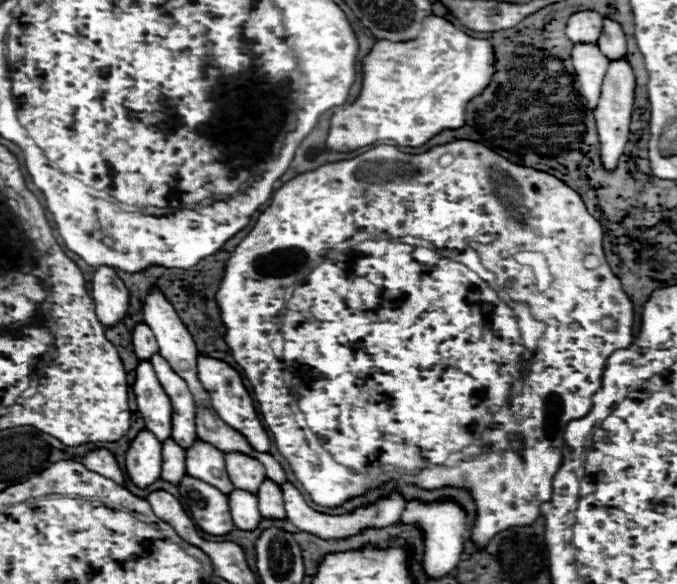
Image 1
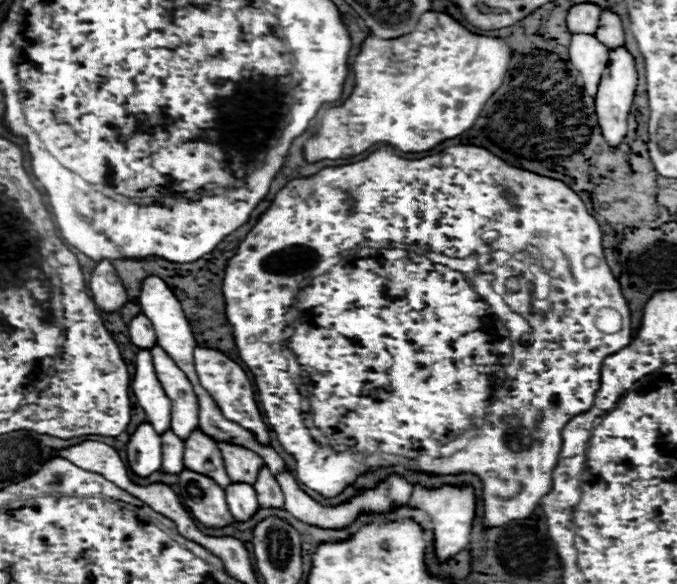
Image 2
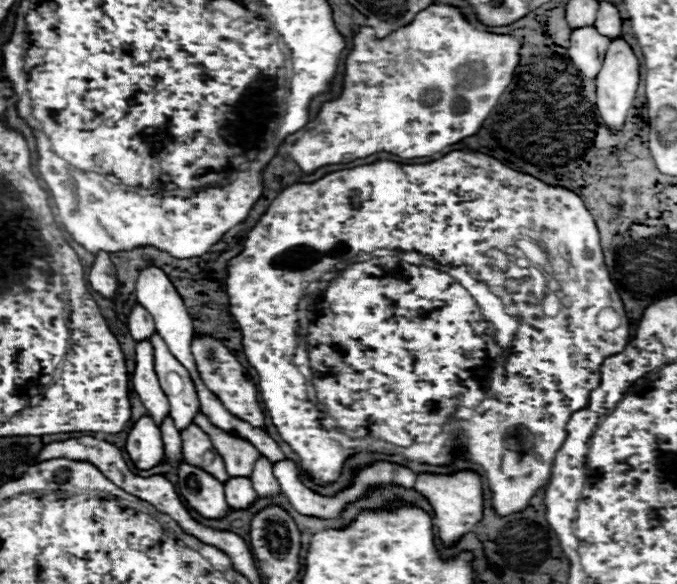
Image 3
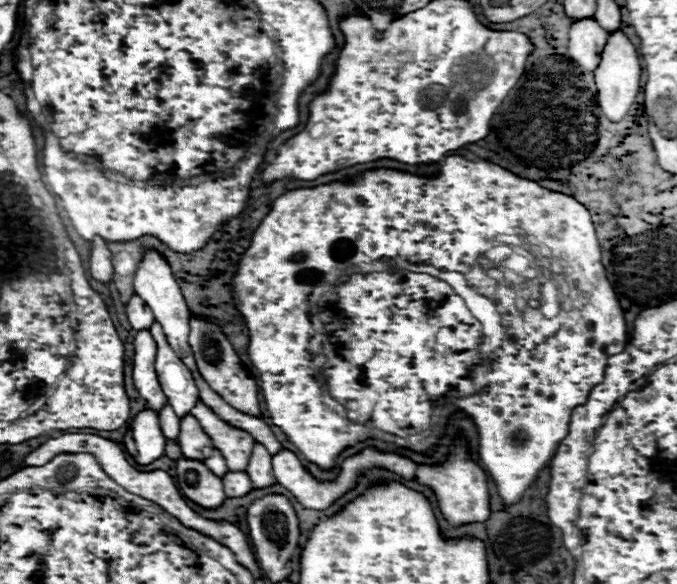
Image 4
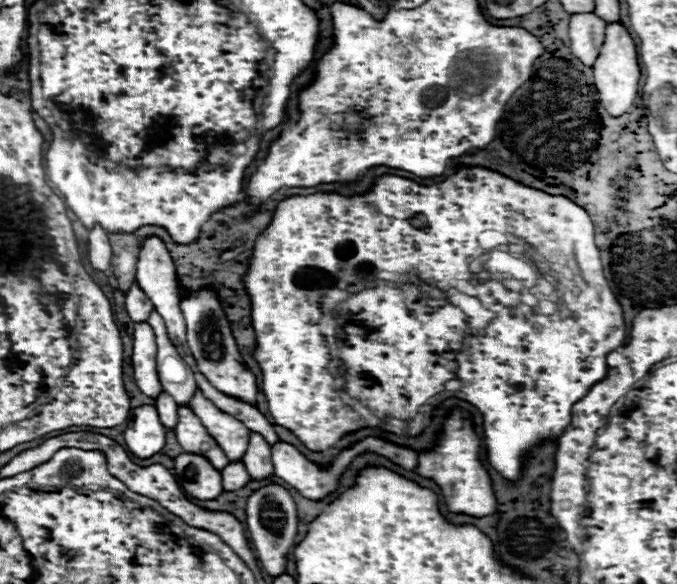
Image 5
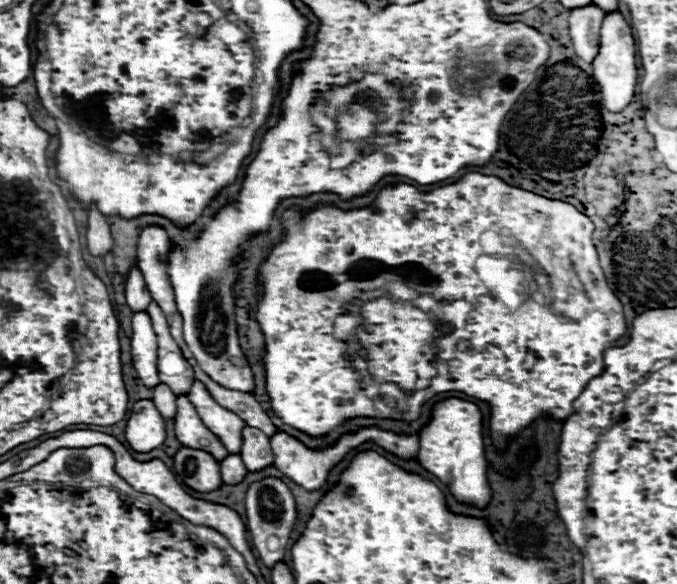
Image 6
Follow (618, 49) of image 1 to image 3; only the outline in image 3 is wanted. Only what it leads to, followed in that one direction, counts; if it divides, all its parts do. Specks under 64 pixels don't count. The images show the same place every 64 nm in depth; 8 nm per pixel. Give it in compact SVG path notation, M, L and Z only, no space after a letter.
M600 2L598 18L596 18L596 30L606 36L608 40L616 40L622 36L622 18L620 12L612 4Z

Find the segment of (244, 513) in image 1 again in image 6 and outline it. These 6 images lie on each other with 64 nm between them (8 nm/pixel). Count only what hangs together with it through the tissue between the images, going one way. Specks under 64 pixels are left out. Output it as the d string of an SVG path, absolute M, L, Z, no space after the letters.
M230 454L222 464L220 464L220 474L222 474L222 482L228 486L240 484L244 480L244 476L248 474L246 466L242 464L240 454Z

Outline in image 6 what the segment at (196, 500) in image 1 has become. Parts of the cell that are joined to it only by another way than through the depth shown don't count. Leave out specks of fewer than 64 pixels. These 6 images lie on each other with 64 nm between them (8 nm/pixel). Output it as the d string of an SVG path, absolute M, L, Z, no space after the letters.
M182 446L178 450L174 456L174 472L194 492L212 492L222 484L218 462L212 460L208 452L198 452L192 448Z

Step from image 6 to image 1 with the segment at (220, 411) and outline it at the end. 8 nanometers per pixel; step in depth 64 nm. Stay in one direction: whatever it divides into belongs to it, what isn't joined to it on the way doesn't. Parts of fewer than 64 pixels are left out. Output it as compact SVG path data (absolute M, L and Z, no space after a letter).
M228 454L224 460L226 460L228 478L232 480L234 488L240 488L240 490L256 494L258 488L260 488L260 484L266 478L264 466L258 460L252 460L250 456Z

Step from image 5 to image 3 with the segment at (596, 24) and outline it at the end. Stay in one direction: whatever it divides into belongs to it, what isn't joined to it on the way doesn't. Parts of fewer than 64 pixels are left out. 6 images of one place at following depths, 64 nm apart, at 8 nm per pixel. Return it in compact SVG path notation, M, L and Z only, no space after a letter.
M576 28L570 34L570 46L568 56L572 64L590 80L594 82L606 56L608 40L596 32L596 28Z

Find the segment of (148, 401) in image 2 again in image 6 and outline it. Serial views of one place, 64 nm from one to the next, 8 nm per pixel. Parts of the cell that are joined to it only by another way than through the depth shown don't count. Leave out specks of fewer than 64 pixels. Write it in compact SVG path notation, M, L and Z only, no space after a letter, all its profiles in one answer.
M146 312L132 316L132 364L138 372L138 378L146 388L156 388L160 384L156 370L156 352L158 342Z

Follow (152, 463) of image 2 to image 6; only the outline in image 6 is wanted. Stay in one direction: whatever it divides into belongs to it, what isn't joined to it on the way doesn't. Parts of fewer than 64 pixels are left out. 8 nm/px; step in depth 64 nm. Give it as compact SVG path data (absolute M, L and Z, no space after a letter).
M140 400L134 404L128 426L126 442L134 452L150 452L160 448L166 440L166 422L156 410L152 400Z

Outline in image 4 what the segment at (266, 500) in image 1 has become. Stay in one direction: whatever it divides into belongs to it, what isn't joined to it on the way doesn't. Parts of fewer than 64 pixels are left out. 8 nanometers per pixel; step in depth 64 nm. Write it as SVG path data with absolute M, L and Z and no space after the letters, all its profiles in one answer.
M254 444L254 450L252 450L252 458L248 464L248 476L254 484L254 488L268 488L268 486L276 484L276 478L272 474L270 456L258 444Z

